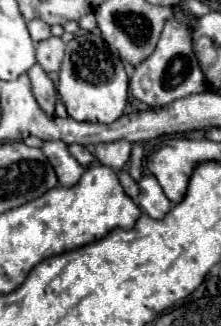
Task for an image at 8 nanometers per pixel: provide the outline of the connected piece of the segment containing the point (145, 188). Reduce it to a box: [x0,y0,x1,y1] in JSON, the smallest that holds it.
[138,174,172,218]

